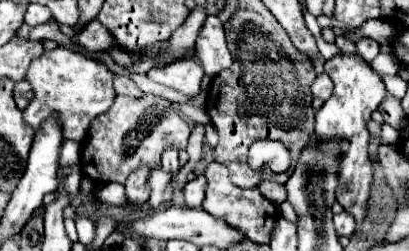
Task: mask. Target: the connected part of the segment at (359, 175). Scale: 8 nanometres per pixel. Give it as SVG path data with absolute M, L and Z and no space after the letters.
M346 55L334 57L324 63L324 71L330 75L334 83L334 93L316 113L316 127L314 127L312 141L326 141L326 139L336 139L336 137L348 141L348 145L342 147L342 155L340 155L336 201L344 207L344 211L356 217L356 227L360 229L364 221L364 203L368 199L368 189L374 181L372 161L368 157L368 139L370 139L368 121L372 119L372 113L378 109L378 105L386 97L386 87L380 75L358 55L356 57L346 57Z

